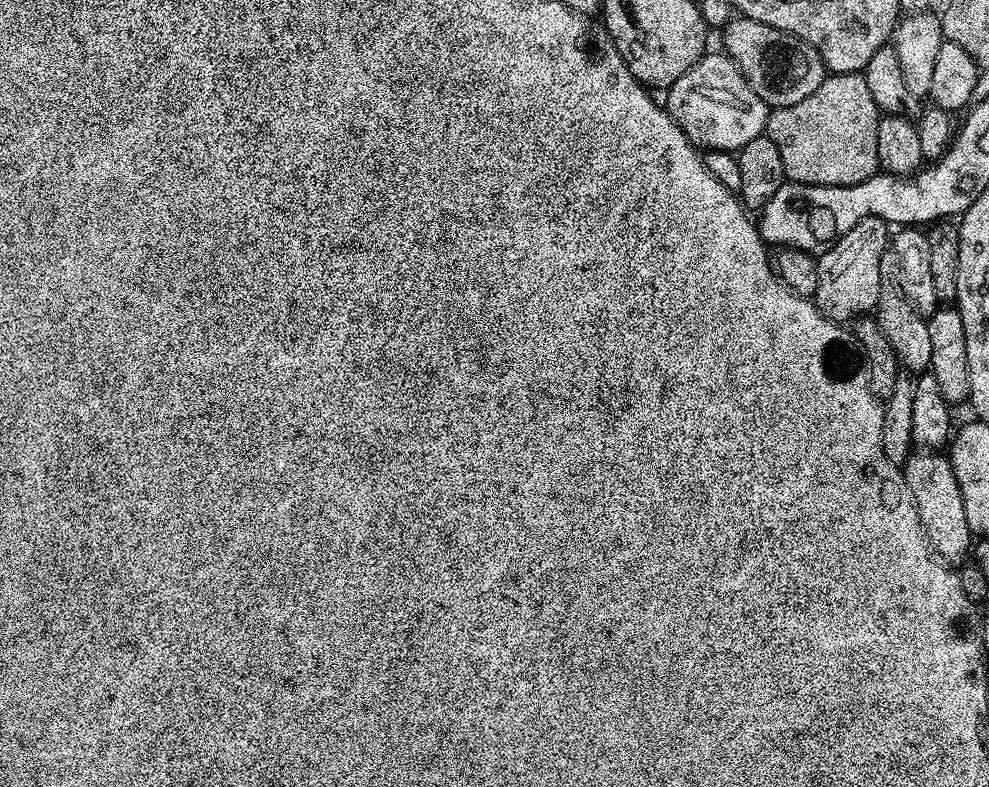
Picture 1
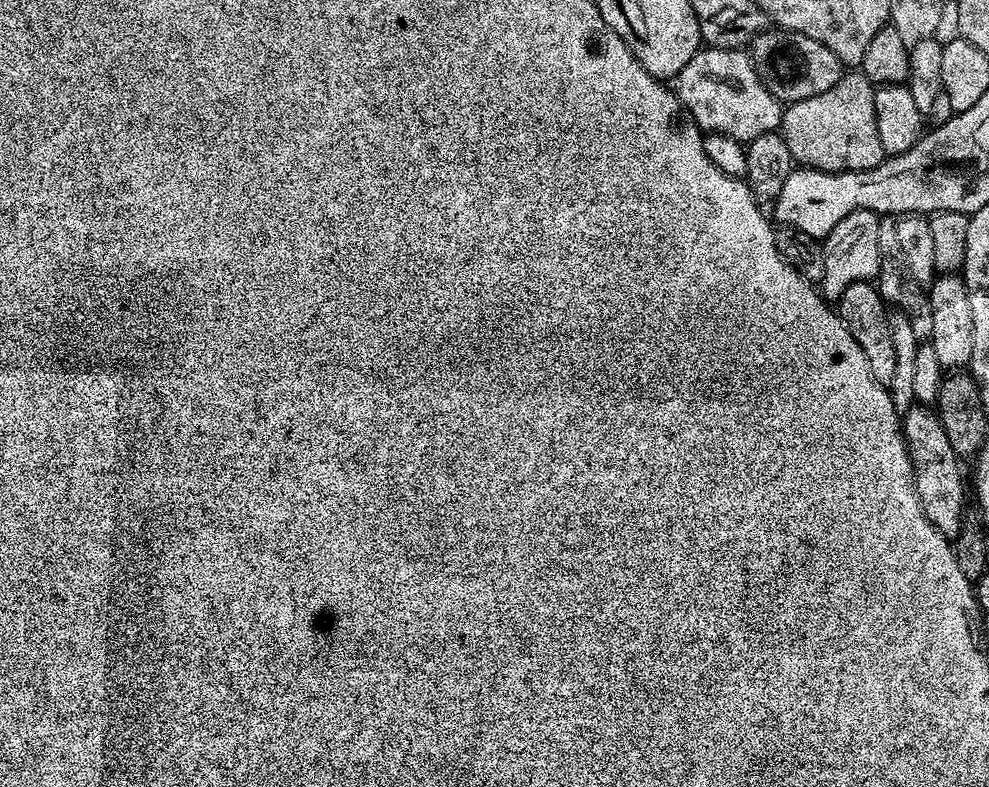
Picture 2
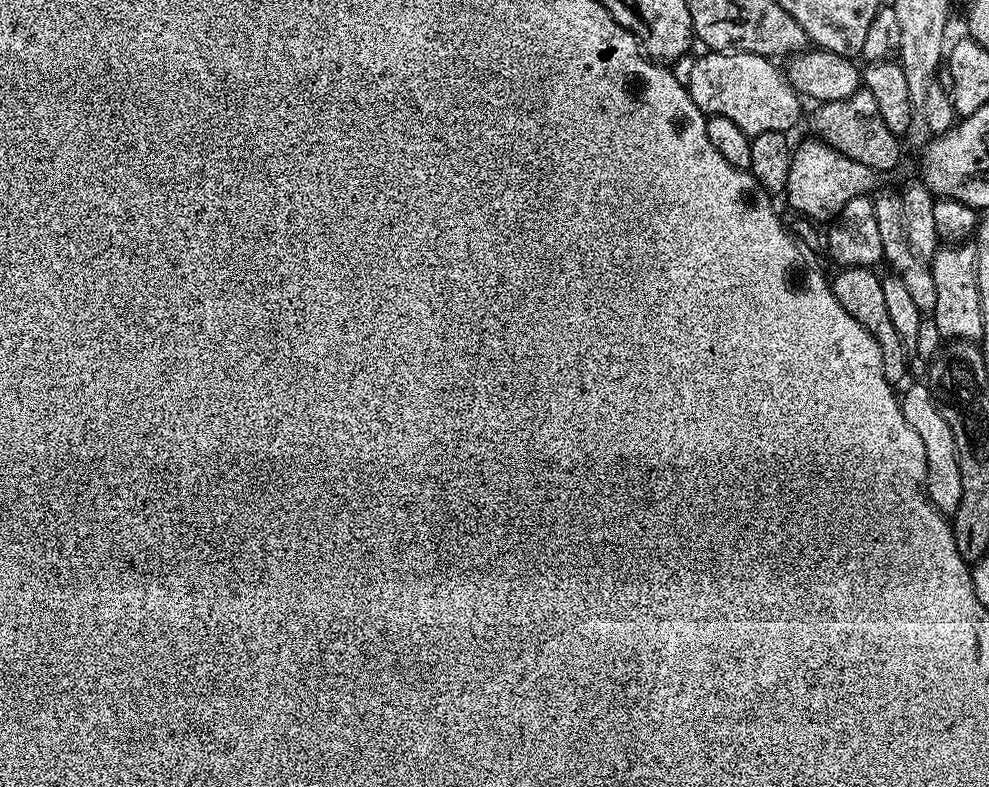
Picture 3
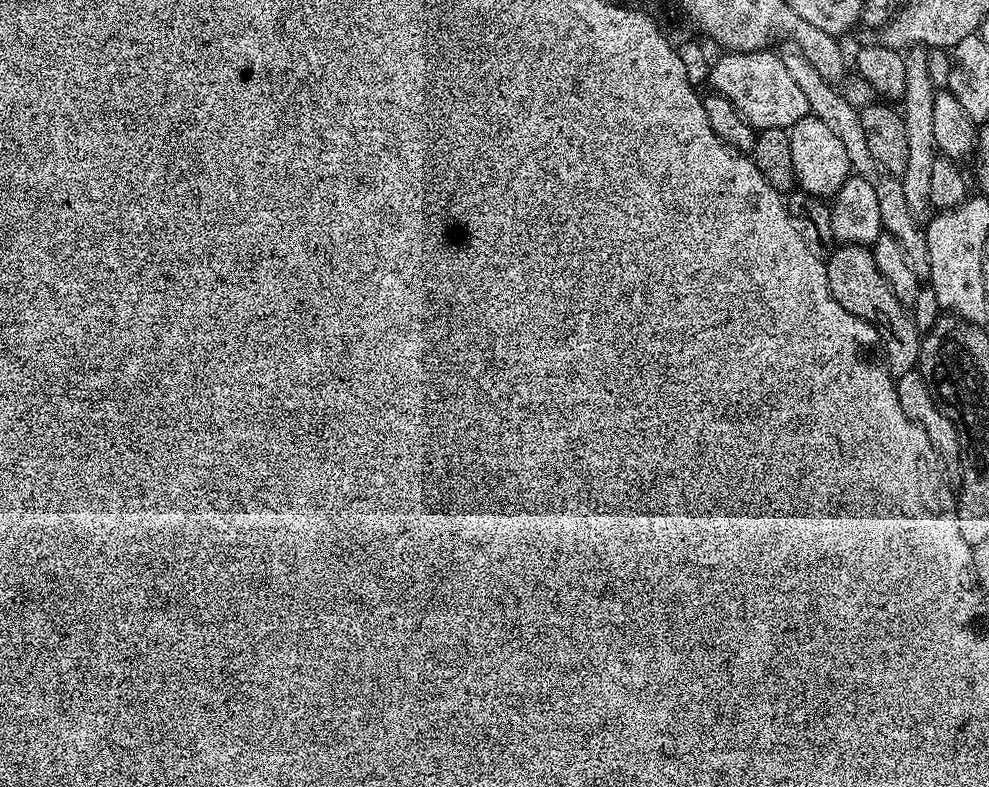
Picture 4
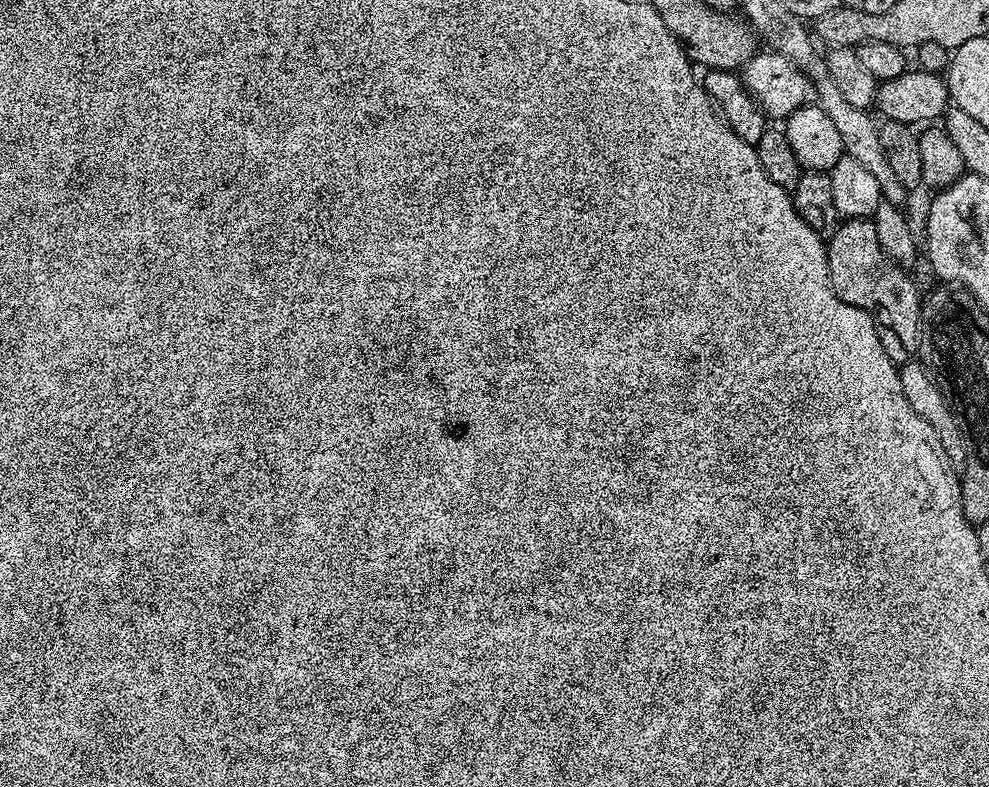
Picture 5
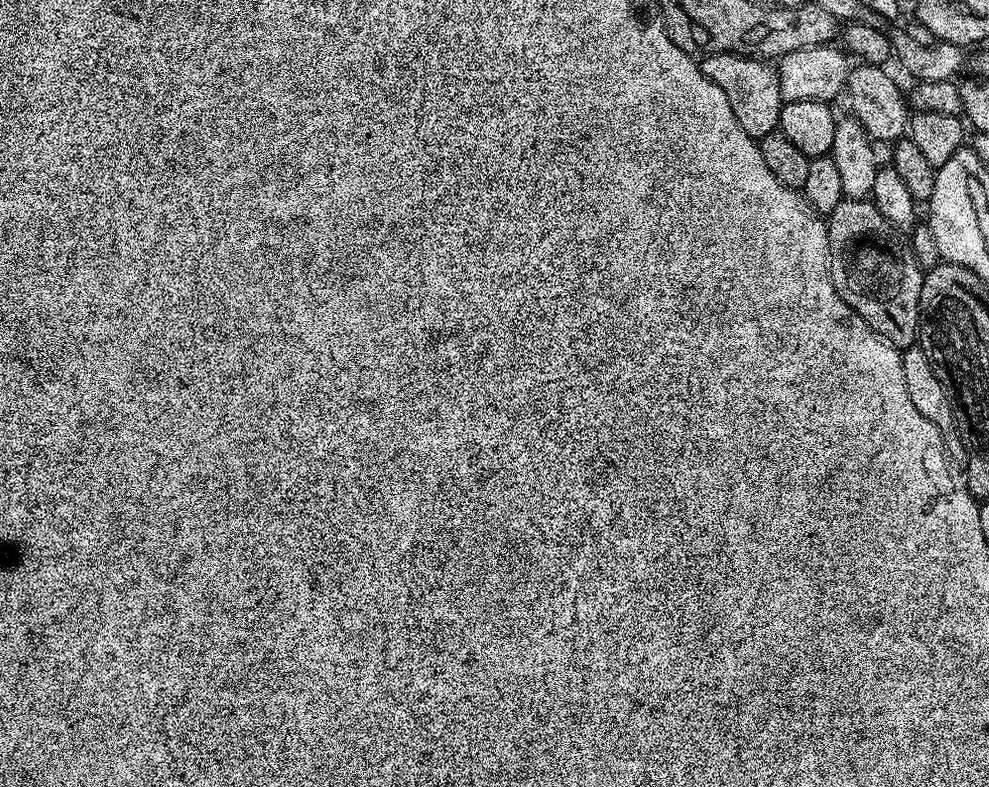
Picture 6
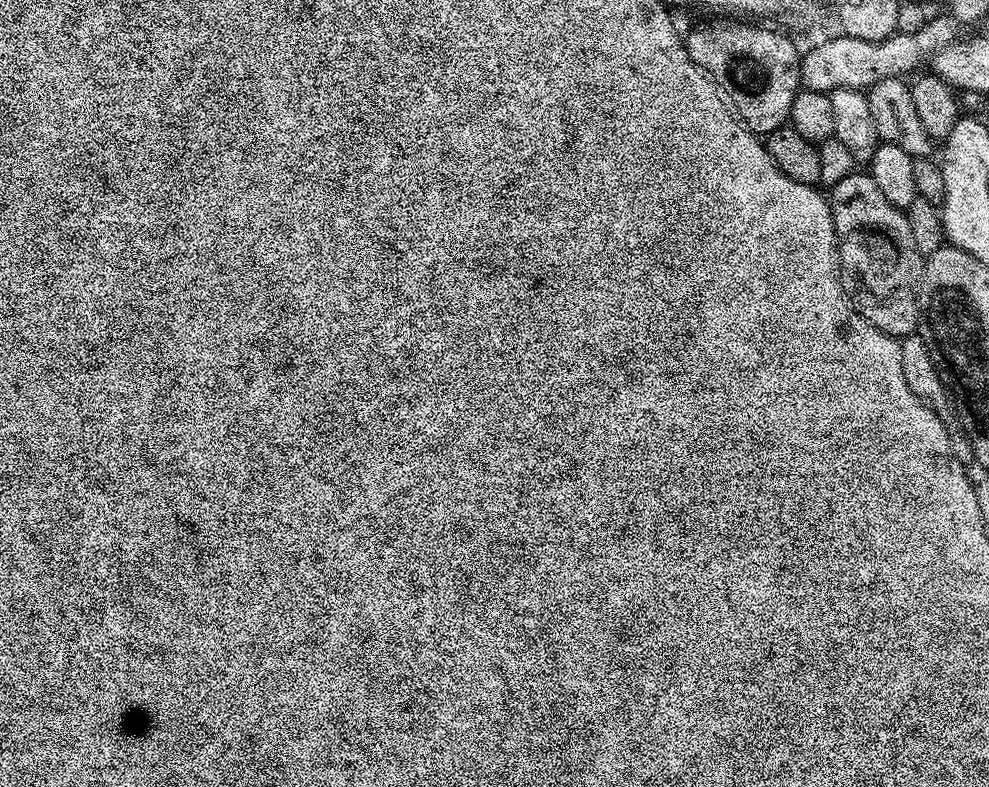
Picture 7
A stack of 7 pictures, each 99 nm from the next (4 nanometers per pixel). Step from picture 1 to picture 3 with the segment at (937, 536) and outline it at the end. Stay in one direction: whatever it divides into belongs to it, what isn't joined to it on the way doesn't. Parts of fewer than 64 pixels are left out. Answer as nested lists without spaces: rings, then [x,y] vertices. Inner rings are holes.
[[[927,383],[916,384],[900,400],[900,408],[906,414],[906,422],[918,430],[918,438],[922,441],[922,454],[926,454],[926,494],[930,494],[930,502],[942,514],[945,520],[955,520],[958,510],[962,510],[962,470],[958,466],[958,454],[954,450],[954,438],[950,434],[950,426],[944,415],[938,410],[938,402],[934,402],[934,394]]]

